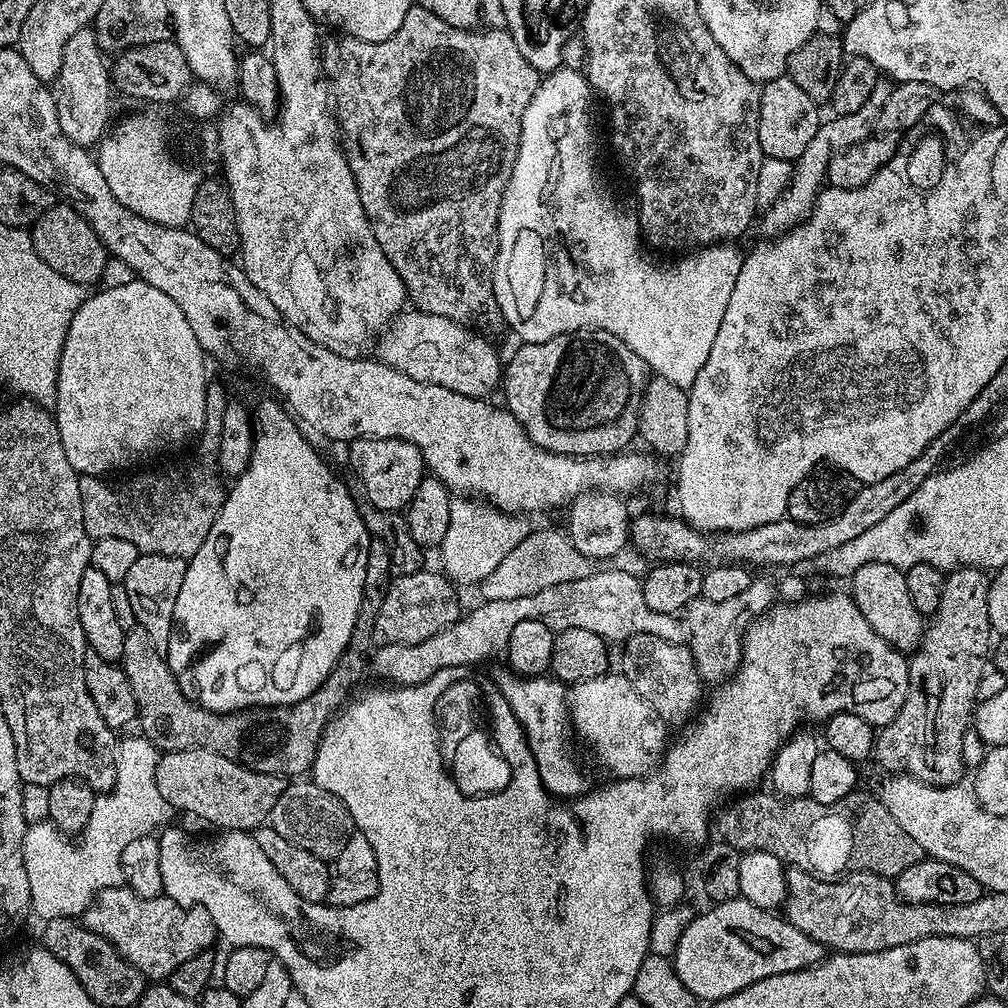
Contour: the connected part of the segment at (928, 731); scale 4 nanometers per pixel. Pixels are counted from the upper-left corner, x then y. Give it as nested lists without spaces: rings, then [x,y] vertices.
[[[961,566],[955,570],[947,573],[944,589],[942,590],[942,602],[936,615],[931,617],[930,623],[927,625],[924,640],[916,649],[914,655],[911,657],[908,665],[908,697],[902,706],[902,710],[898,713],[892,721],[883,725],[879,729],[876,746],[874,749],[875,759],[880,759],[880,764],[884,768],[889,768],[887,771],[892,774],[903,774],[905,776],[913,776],[916,780],[923,781],[924,784],[937,784],[939,788],[951,788],[959,785],[960,780],[966,771],[966,765],[963,760],[963,738],[970,730],[970,725],[974,720],[974,713],[978,703],[978,686],[983,678],[983,674],[990,664],[990,649],[994,644],[994,633],[992,631],[992,623],[990,622],[990,614],[988,613],[988,595],[990,594],[990,586],[992,585],[989,573],[985,569],[975,566]]]

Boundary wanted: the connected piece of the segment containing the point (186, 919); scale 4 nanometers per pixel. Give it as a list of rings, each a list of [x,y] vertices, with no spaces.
[[[127,886],[104,889],[98,893],[92,904],[85,909],[82,922],[87,928],[94,930],[94,934],[102,934],[102,938],[109,940],[120,951],[121,956],[125,956],[145,978],[152,982],[163,981],[172,973],[174,966],[182,966],[186,958],[194,958],[194,954],[209,951],[213,947],[212,943],[217,943],[218,940],[214,918],[210,918],[205,908],[184,908],[165,895],[142,898]]]

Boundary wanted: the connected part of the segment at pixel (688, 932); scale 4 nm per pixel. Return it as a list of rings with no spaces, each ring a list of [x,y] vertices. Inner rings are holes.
[[[743,898],[722,900],[711,907],[709,912],[701,911],[695,915],[678,939],[674,953],[676,974],[682,986],[697,1001],[711,1001],[712,992],[737,992],[745,984],[753,984],[774,974],[811,968],[825,959],[825,946],[810,934],[798,930],[798,926],[791,924],[783,915],[762,906],[754,906],[754,902]]]

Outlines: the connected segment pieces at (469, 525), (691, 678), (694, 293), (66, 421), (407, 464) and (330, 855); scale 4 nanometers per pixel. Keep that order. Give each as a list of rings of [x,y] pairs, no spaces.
[[[456,498],[450,506],[450,526],[446,529],[446,538],[442,538],[438,549],[440,560],[444,563],[443,575],[460,584],[479,586],[486,574],[491,574],[498,562],[522,542],[530,531],[525,517],[511,512],[502,512],[487,502],[476,498]]]
[[[634,634],[623,641],[622,648],[619,671],[669,725],[683,725],[697,715],[706,696],[706,684],[696,673],[694,654],[687,643],[666,642],[666,638],[658,638],[658,634]]]
[[[561,66],[541,79],[534,98],[530,98],[530,106],[526,106],[526,114],[522,114],[518,158],[514,162],[510,182],[502,194],[502,206],[498,214],[498,254],[492,271],[492,285],[500,307],[500,315],[503,323],[509,324],[507,327],[519,334],[523,343],[526,344],[546,342],[550,338],[558,338],[564,332],[580,332],[584,328],[606,330],[610,334],[614,334],[614,338],[626,342],[626,346],[630,346],[630,350],[634,350],[634,354],[638,354],[638,358],[642,358],[648,363],[649,369],[655,375],[670,378],[670,382],[687,390],[691,388],[694,378],[698,378],[702,366],[706,366],[710,346],[714,346],[718,326],[722,326],[722,318],[726,315],[726,306],[730,306],[730,296],[734,294],[734,284],[738,282],[738,270],[742,270],[744,256],[735,248],[737,245],[732,242],[712,244],[708,248],[681,255],[679,259],[672,258],[669,264],[664,260],[655,260],[651,256],[653,253],[646,247],[646,241],[640,231],[639,215],[635,211],[627,212],[616,201],[615,194],[608,189],[608,184],[604,181],[603,174],[600,173],[600,164],[596,161],[596,132],[592,129],[592,99],[594,99],[594,93],[587,75],[583,71],[575,72],[572,68]]]
[[[128,278],[125,284],[116,284],[113,288],[104,288],[101,292],[89,295],[80,309],[74,314],[70,330],[66,336],[62,358],[58,366],[58,382],[56,383],[56,399],[54,401],[54,415],[58,434],[62,438],[62,450],[66,450],[66,458],[70,458],[70,466],[80,476],[103,476],[116,474],[119,468],[128,468],[139,460],[147,458],[151,452],[164,452],[167,448],[176,448],[179,444],[187,442],[191,436],[200,436],[204,430],[206,418],[206,402],[208,401],[208,368],[204,365],[206,354],[194,338],[194,330],[190,330],[190,322],[186,322],[186,314],[178,310],[174,298],[162,294],[162,290],[154,290],[145,280]]]
[[[353,440],[352,464],[360,476],[365,492],[374,506],[384,511],[400,512],[407,509],[414,498],[414,490],[424,481],[426,465],[418,446],[405,440]]]
[[[292,782],[274,802],[274,808],[268,819],[269,827],[278,830],[282,838],[294,842],[294,846],[302,846],[302,850],[310,850],[325,862],[335,862],[338,854],[342,854],[342,846],[346,846],[348,837],[354,831],[354,825],[346,806],[336,796],[322,790],[311,782]]]

